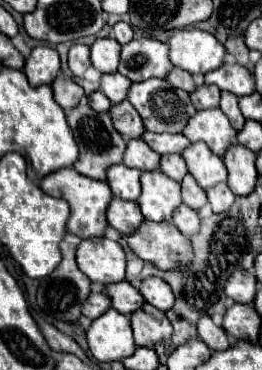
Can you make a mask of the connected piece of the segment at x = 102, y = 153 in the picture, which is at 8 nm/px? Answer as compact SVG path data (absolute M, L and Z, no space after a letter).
M78 105L70 115L68 115L68 123L72 127L72 133L74 133L74 139L78 143L78 149L80 149L80 157L78 157L78 163L74 165L74 169L86 177L92 177L92 179L100 179L100 181L106 181L106 169L116 165L116 163L122 163L122 157L124 157L124 151L126 151L126 141L124 137L114 129L112 125L112 119L108 113L96 113L92 107L88 105Z

